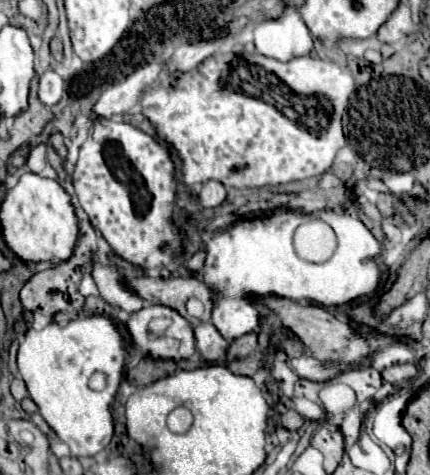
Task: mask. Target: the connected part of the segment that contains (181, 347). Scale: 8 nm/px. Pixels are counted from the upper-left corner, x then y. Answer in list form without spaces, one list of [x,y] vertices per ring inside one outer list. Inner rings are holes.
[[[145,306],[143,310],[135,312],[129,316],[125,322],[127,332],[131,336],[133,348],[141,350],[143,354],[149,352],[149,358],[167,358],[173,362],[187,360],[191,354],[195,354],[195,338],[193,338],[193,328],[189,322],[179,316],[175,310],[167,306]]]

